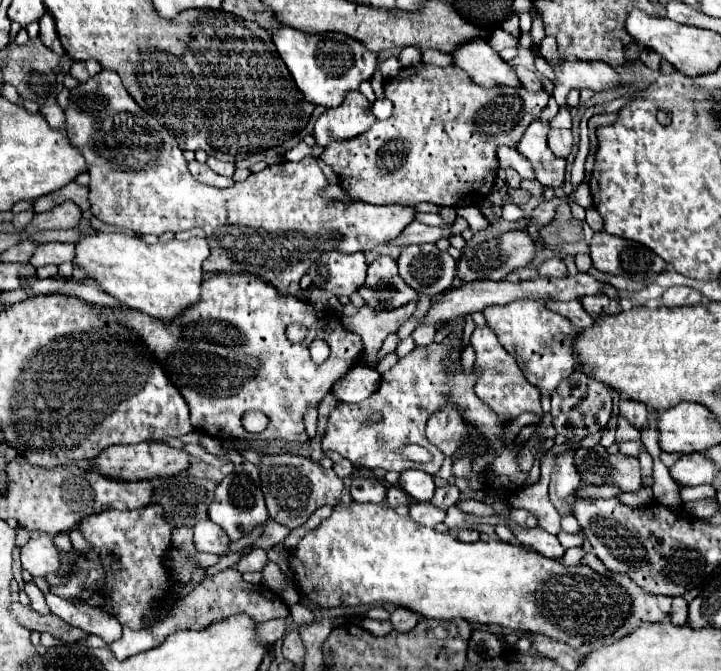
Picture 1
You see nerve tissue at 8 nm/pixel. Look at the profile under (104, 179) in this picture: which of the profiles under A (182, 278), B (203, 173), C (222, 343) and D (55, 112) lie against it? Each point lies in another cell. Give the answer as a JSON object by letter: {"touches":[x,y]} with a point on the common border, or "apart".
{"A":{"touches":[207,257]},"B":{"touches":[205,183]},"C":{"touches":[253,275]},"D":{"touches":[64,120]}}

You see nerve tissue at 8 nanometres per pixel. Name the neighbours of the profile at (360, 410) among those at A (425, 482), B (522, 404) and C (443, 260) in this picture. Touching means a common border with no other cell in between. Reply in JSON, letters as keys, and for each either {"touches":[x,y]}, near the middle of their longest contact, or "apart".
{"A":{"touches":[418,469]},"B":{"touches":[485,403]},"C":"apart"}

